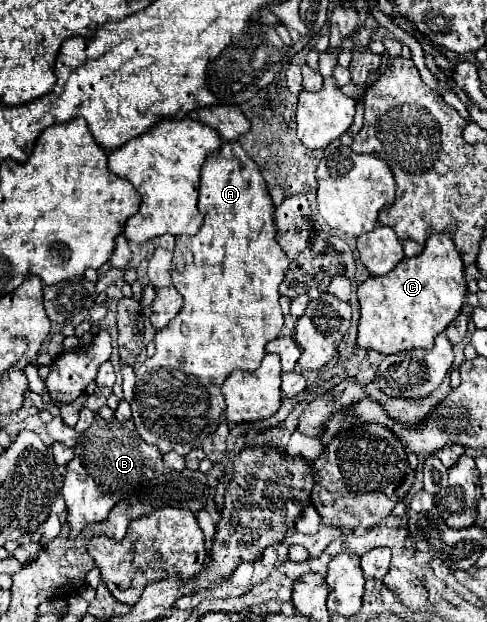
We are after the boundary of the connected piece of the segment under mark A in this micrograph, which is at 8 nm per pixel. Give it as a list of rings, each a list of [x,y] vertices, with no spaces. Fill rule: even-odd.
[[[223,142],[219,152],[209,154],[203,172],[201,172],[201,188],[199,188],[199,210],[205,214],[203,226],[195,236],[177,236],[177,244],[173,250],[173,260],[171,260],[171,278],[173,278],[173,286],[177,288],[177,292],[183,296],[183,308],[181,312],[173,318],[173,324],[169,324],[167,328],[159,330],[155,334],[155,354],[151,358],[147,358],[139,370],[135,372],[137,382],[135,382],[135,394],[131,400],[131,412],[133,412],[133,422],[137,426],[139,436],[147,442],[147,444],[155,444],[163,454],[167,452],[177,452],[181,456],[187,456],[193,448],[199,448],[203,438],[207,438],[211,432],[215,432],[217,424],[219,424],[219,416],[225,410],[225,398],[221,394],[221,384],[225,382],[225,378],[233,372],[233,370],[255,370],[263,356],[265,356],[265,344],[273,338],[279,336],[281,328],[283,328],[283,314],[281,314],[281,306],[279,306],[279,284],[289,268],[289,260],[283,252],[283,248],[277,244],[275,236],[277,236],[277,226],[275,226],[275,206],[271,200],[271,194],[267,190],[267,184],[261,176],[261,170],[257,168],[257,164],[253,164],[253,160],[249,160],[247,152],[241,148],[241,144],[235,142]]]

